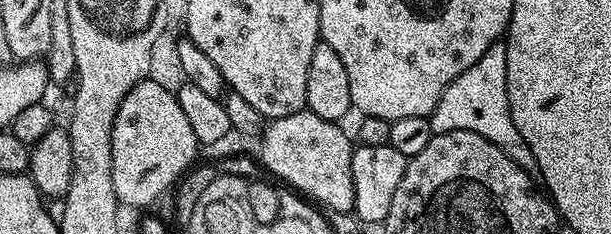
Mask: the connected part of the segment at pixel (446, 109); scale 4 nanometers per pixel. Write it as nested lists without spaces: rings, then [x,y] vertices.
[[[498,41],[471,65],[447,89],[443,89],[443,97],[435,105],[433,114],[428,116],[429,124],[434,135],[448,131],[466,131],[479,133],[479,137],[487,137],[491,145],[499,145],[515,165],[519,165],[532,177],[534,181],[540,180],[539,161],[535,161],[535,153],[523,141],[523,133],[515,129],[515,121],[511,117],[511,109],[507,101],[507,57],[505,56],[504,42]]]

